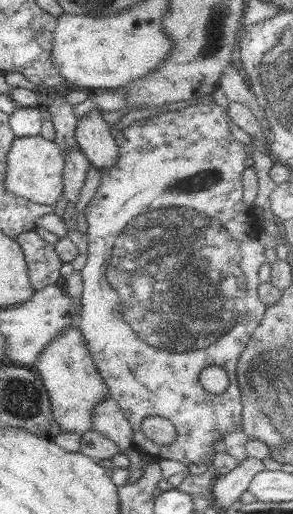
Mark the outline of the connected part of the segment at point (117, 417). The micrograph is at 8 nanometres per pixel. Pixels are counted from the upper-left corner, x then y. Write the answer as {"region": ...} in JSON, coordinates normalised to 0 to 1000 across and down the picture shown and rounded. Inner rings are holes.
{"region":[[[379,768],[358,772],[331,792],[317,792],[311,831],[392,860],[410,877],[457,870],[447,825]]]}

